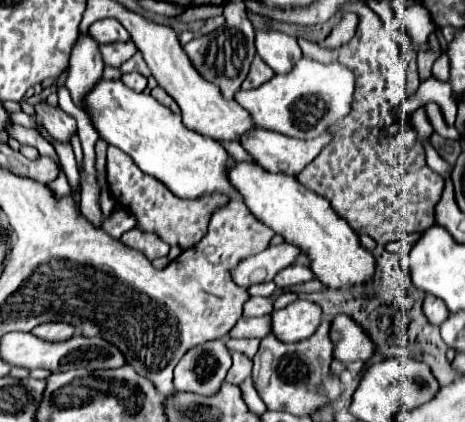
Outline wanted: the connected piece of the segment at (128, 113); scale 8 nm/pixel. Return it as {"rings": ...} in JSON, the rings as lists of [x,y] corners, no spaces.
{"rings":[[[100,78],[84,96],[84,112],[104,142],[118,146],[144,174],[158,178],[176,196],[200,198],[208,192],[224,192],[230,198],[238,196],[226,178],[230,164],[228,152],[216,140],[186,128],[180,114],[170,112],[150,94],[134,92],[122,80]]]}

